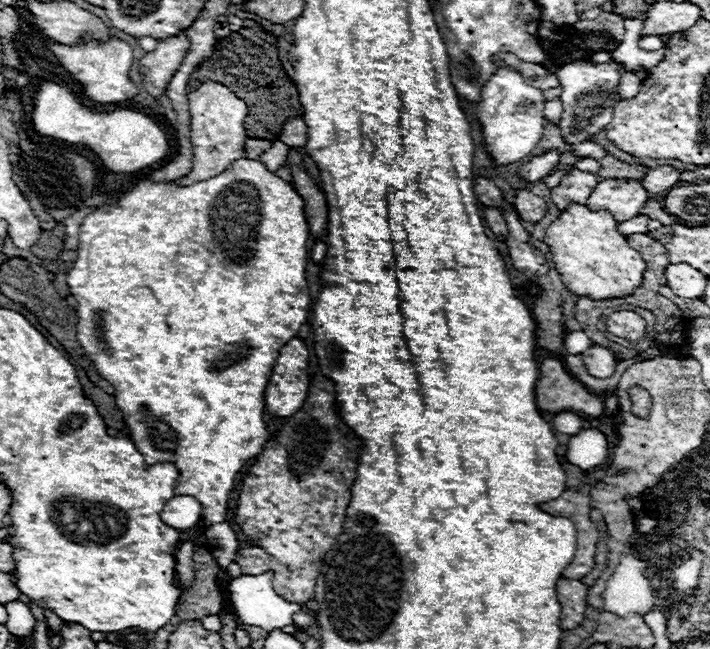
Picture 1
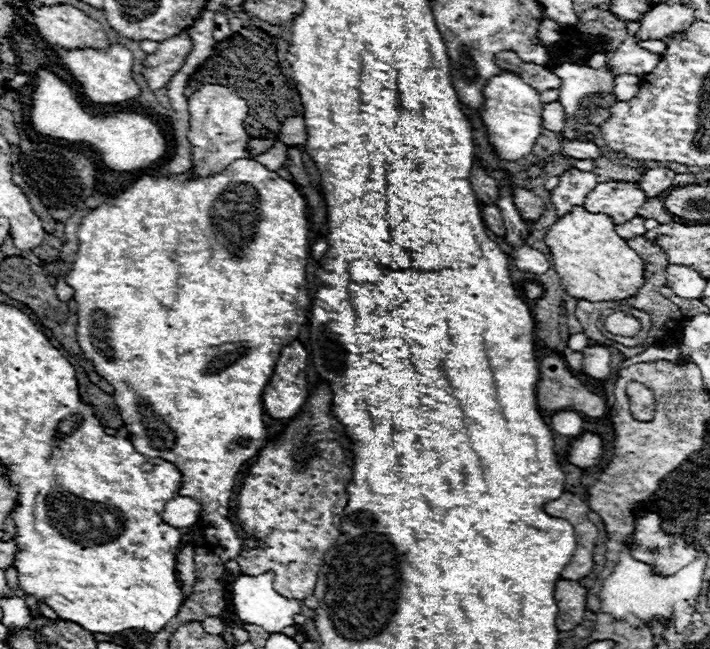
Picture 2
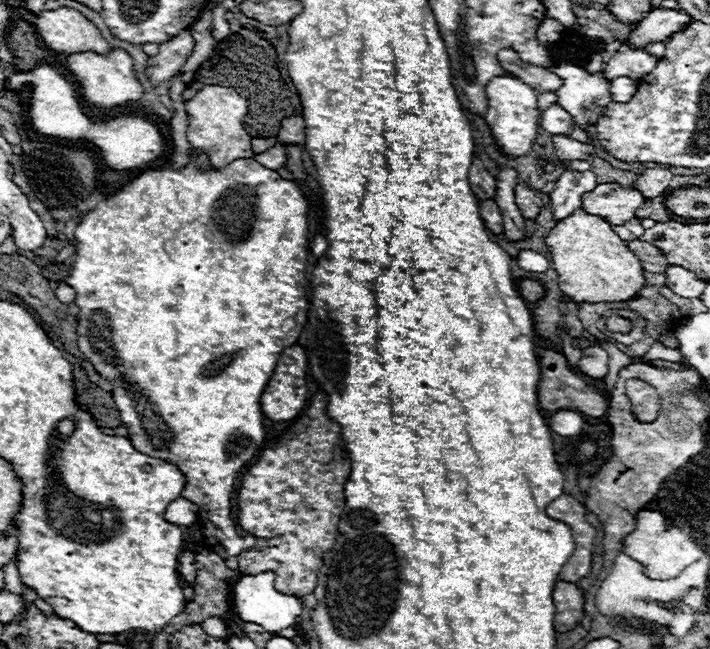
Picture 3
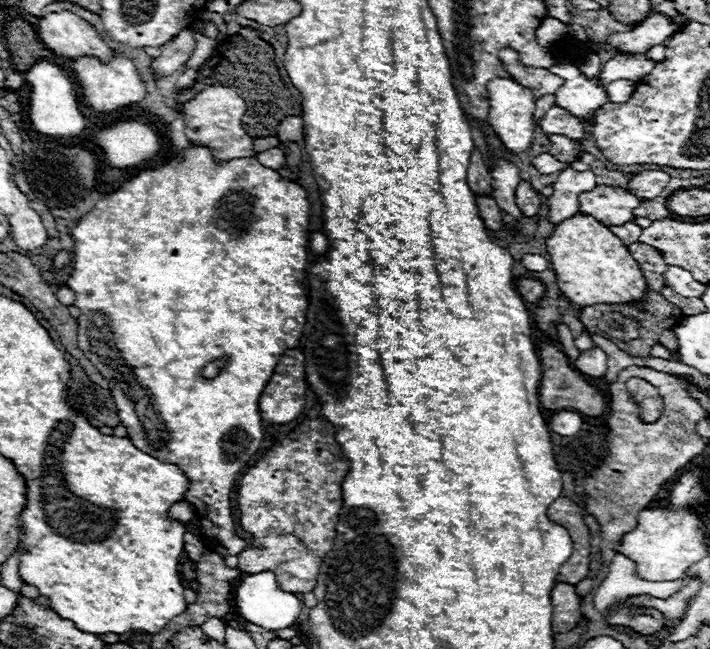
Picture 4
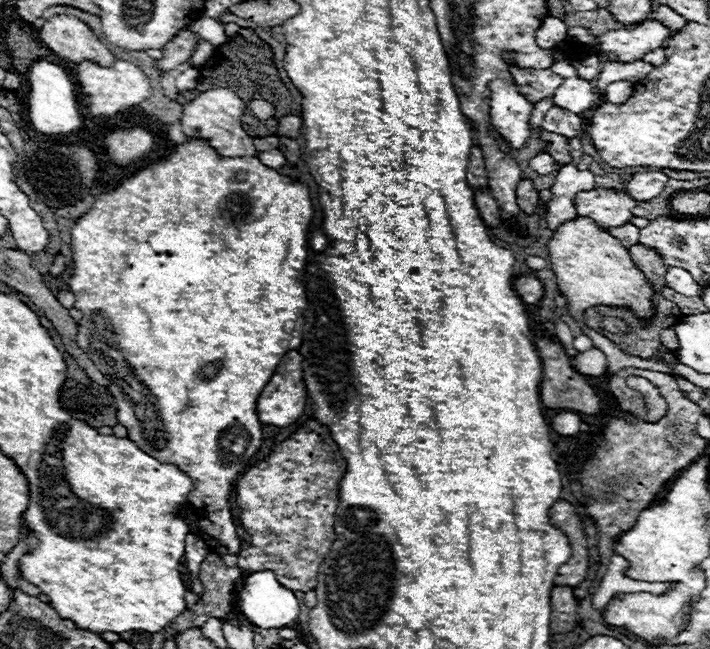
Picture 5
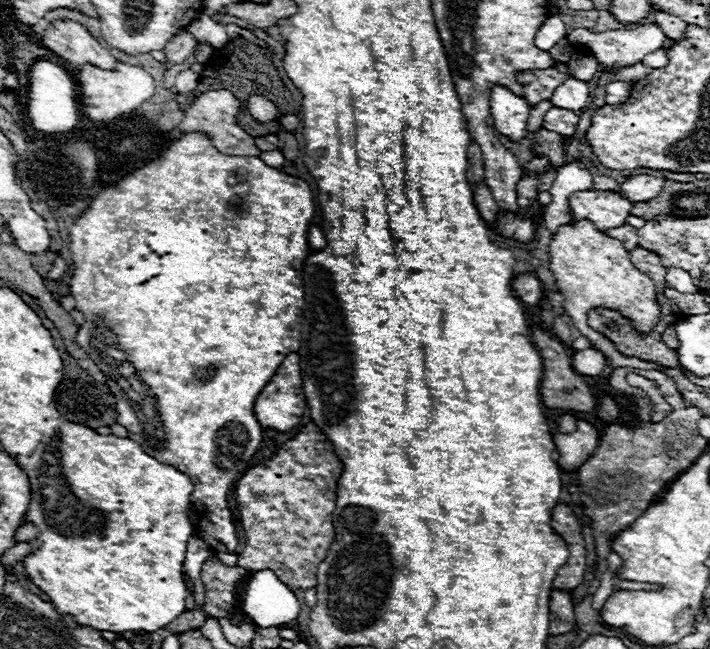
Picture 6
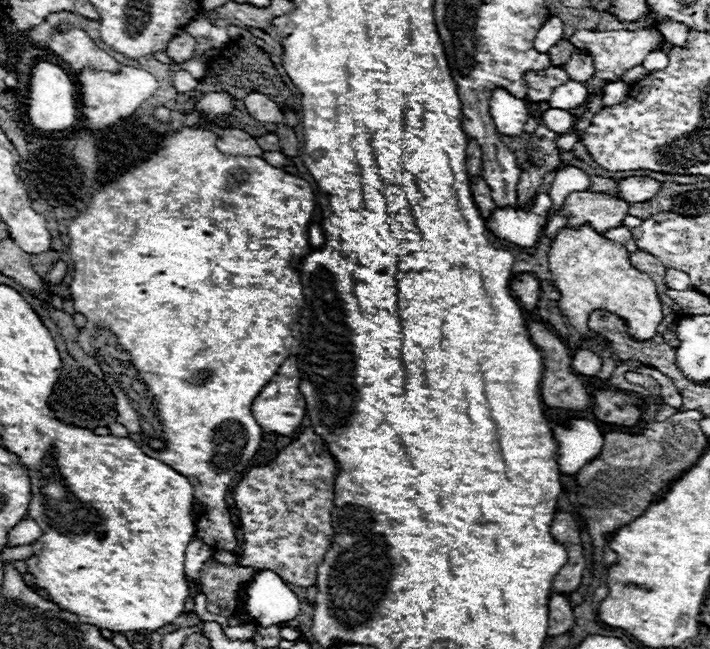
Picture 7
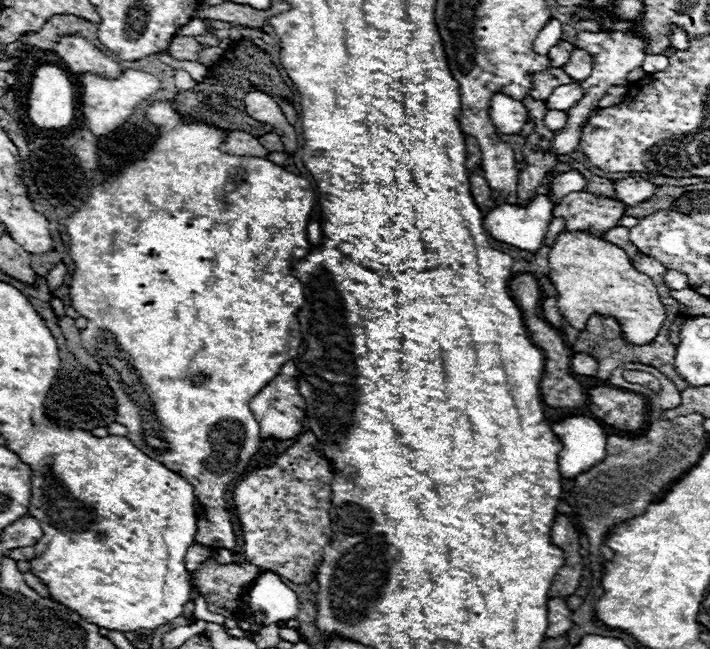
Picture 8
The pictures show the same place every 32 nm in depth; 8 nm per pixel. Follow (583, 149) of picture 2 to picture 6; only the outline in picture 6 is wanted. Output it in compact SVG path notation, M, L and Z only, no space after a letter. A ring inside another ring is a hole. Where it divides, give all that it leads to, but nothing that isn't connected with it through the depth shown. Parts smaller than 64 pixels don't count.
M540 128L536 134L534 134L534 140L536 140L536 156L542 156L546 154L552 162L552 166L562 166L566 164L566 150L564 150L564 144L562 144L562 136L560 134L554 134L554 132L548 132L546 128Z

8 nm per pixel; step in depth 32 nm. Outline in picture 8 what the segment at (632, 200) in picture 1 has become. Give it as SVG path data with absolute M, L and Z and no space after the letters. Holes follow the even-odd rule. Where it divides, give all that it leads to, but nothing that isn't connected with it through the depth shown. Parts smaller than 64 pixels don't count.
M572 192L554 208L554 216L562 216L568 230L590 230L594 234L618 226L624 212L626 206L620 200L590 192Z

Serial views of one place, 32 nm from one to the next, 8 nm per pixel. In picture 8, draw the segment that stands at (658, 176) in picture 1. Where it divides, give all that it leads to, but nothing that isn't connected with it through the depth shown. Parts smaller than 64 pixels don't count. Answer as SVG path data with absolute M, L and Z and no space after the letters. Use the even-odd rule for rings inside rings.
M624 178L616 182L616 198L622 200L626 206L634 206L652 198L656 190L658 186L644 178Z

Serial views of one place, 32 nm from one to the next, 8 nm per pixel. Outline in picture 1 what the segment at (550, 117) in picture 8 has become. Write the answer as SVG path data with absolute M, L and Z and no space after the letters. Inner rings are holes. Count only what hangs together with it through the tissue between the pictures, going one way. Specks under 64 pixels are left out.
M558 98L548 100L548 102L546 102L546 110L544 110L544 114L546 114L548 120L552 120L554 124L558 124L560 114L562 114L562 104L560 104L560 100L558 100Z

